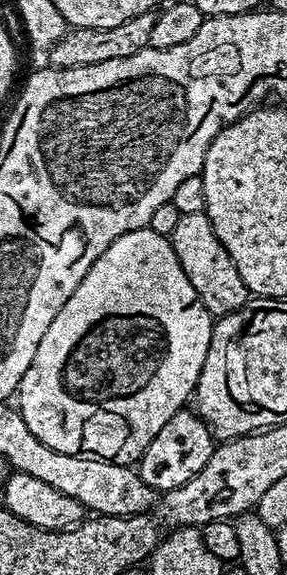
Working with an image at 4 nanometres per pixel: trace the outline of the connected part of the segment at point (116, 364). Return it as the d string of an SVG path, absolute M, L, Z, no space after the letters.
M149 228L133 230L117 238L99 256L96 264L92 264L92 268L88 268L88 272L84 276L84 280L80 280L76 292L72 292L72 296L68 296L68 300L64 304L64 308L60 308L56 320L52 320L52 324L48 324L48 332L44 332L44 340L40 340L40 348L36 348L36 356L32 356L32 364L28 368L28 372L24 372L18 385L16 408L24 416L24 424L28 424L32 436L36 436L36 440L48 444L48 448L61 454L80 454L101 458L103 462L115 462L121 466L130 466L137 463L138 459L142 457L142 453L148 448L148 444L152 444L156 432L160 432L160 428L164 428L164 424L168 424L168 420L172 420L175 412L183 409L189 403L186 401L189 400L194 385L196 385L195 390L199 385L198 377L201 376L202 369L206 366L206 357L210 354L210 341L213 338L216 338L215 319L208 312L208 308L204 308L196 288L192 288L192 284L176 256L173 241L167 235L157 234Z

